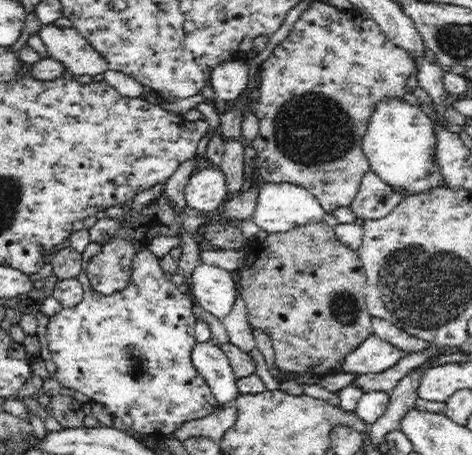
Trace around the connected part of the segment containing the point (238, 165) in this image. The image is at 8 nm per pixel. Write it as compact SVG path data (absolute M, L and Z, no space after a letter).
M225 140L224 154L218 168L226 175L226 189L230 194L241 192L244 184L243 140Z

